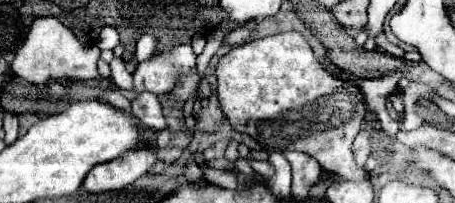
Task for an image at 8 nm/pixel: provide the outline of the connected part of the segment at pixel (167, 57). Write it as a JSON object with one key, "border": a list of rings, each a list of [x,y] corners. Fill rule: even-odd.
{"border":[[[175,45],[139,63],[137,71],[133,73],[135,93],[141,93],[141,91],[149,91],[155,95],[171,93],[177,87],[177,83],[191,71],[195,71],[193,47]]]}

